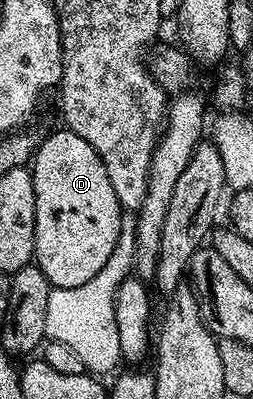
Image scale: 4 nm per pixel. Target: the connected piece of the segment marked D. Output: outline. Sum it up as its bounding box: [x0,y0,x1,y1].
[31,128,120,289]

